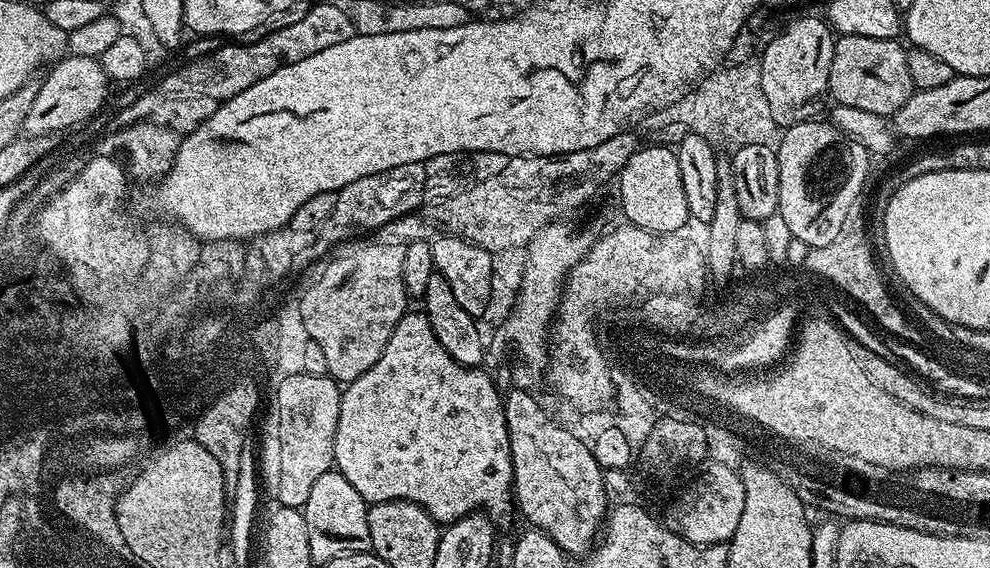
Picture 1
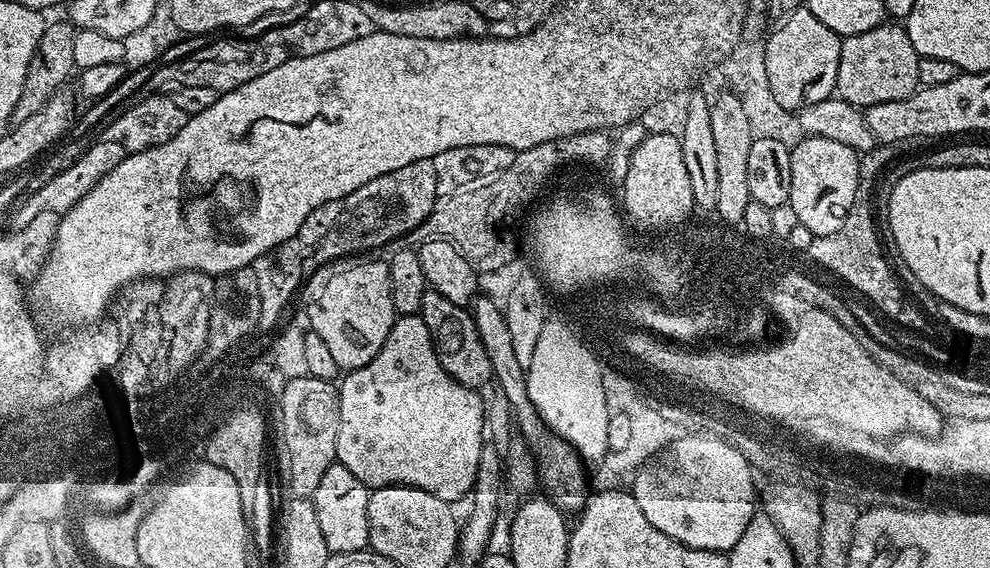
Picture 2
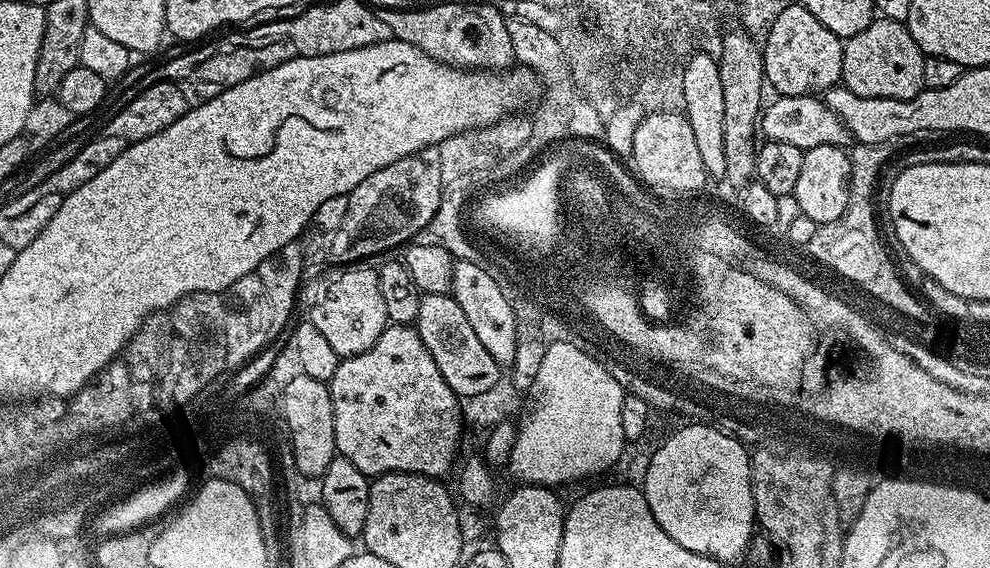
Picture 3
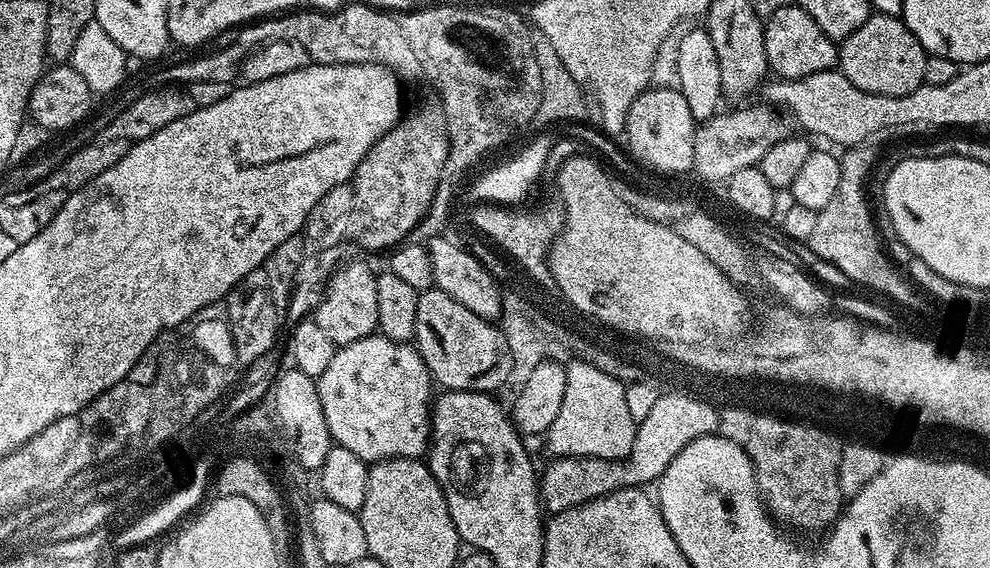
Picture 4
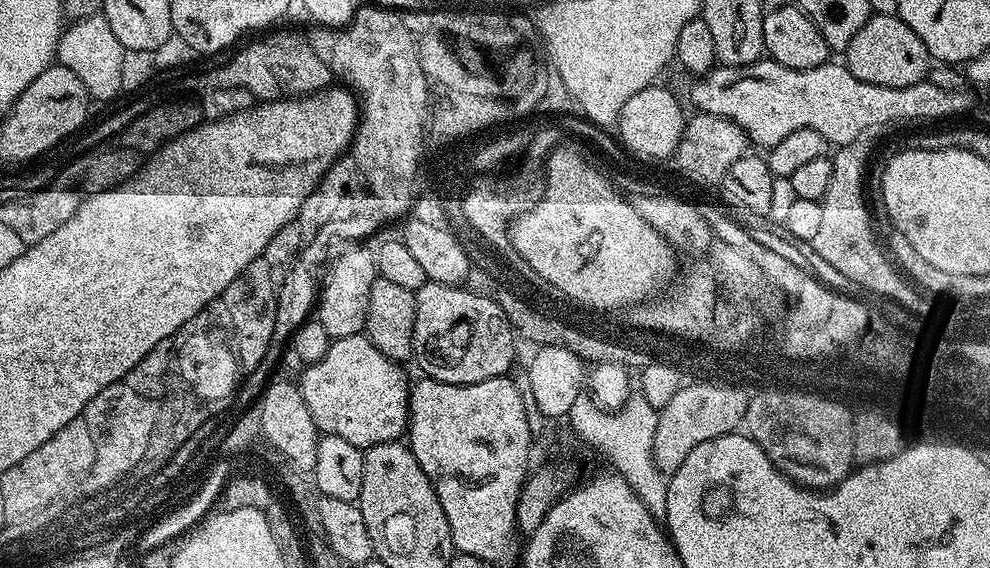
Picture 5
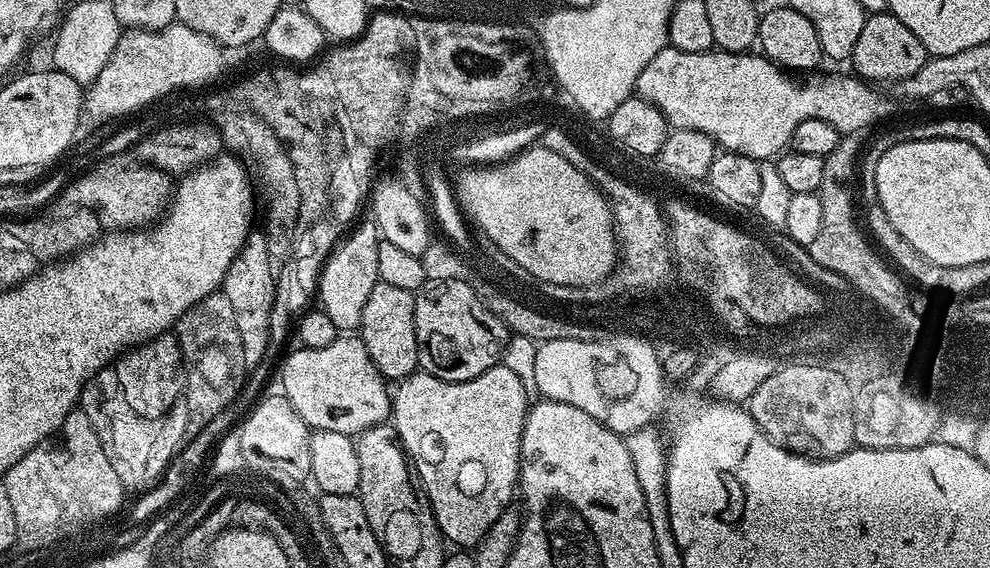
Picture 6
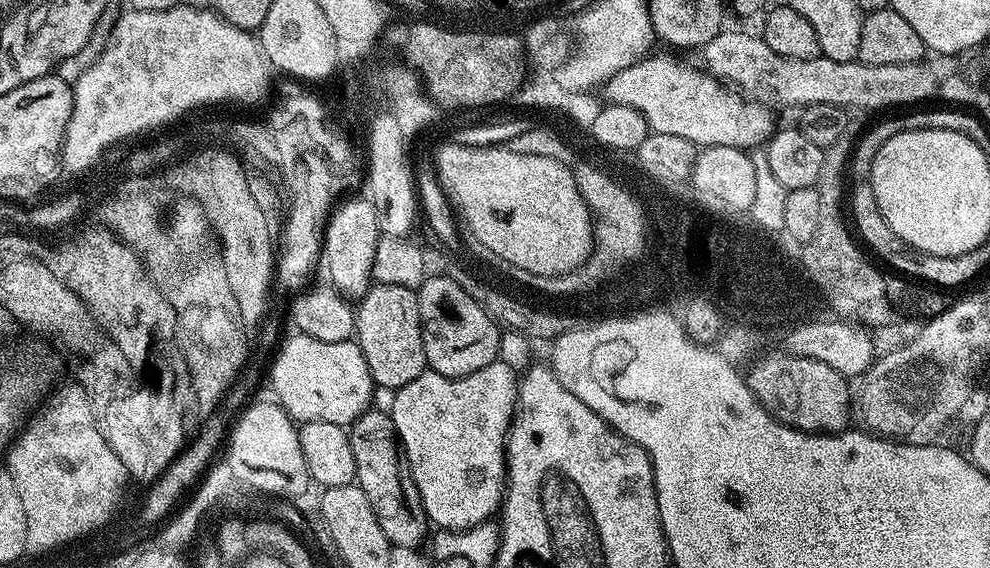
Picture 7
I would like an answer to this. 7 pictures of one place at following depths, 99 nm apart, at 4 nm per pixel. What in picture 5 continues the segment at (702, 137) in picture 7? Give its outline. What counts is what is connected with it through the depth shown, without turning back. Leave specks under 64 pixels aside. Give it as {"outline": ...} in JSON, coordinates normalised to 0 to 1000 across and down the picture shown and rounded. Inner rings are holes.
{"outline":[[[769,102],[748,120],[724,116],[700,141],[695,169],[703,197],[716,197],[741,215],[761,255],[769,254],[772,264],[811,225],[826,229],[837,255],[847,257],[863,250],[876,225],[892,227],[893,218],[909,218],[912,211],[954,211],[978,190],[977,160],[949,158],[938,144],[914,155],[883,151],[863,137],[848,109],[807,127]]]}

